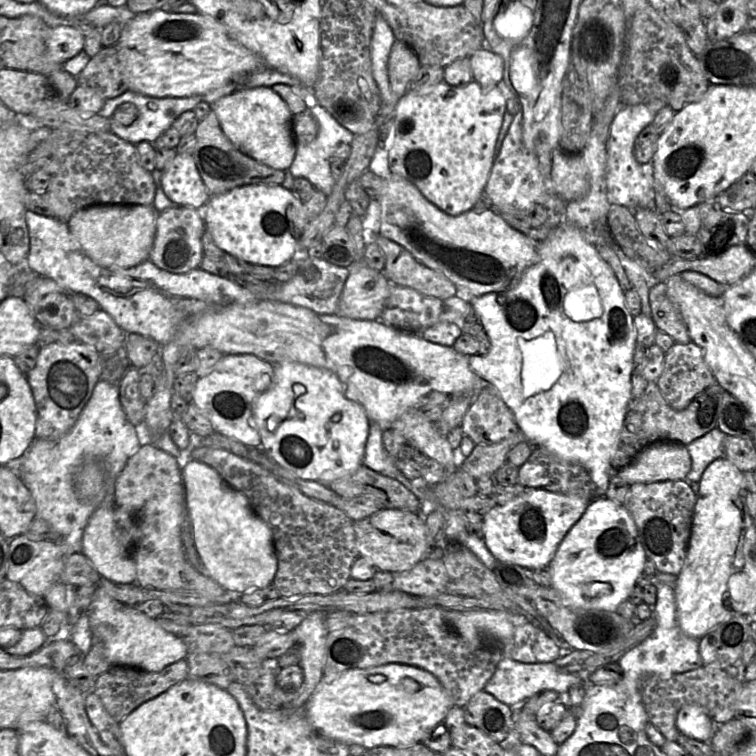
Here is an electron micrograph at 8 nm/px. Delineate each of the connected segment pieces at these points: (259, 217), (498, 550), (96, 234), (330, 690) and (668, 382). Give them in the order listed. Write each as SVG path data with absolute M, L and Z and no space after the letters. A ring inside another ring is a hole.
M258 183L233 188L226 193L211 196L201 212L205 230L211 234L216 245L225 251L225 254L233 254L254 265L274 268L293 259L303 232L309 223L304 203L281 184Z
M537 488L521 492L504 504L497 504L483 518L484 541L497 561L535 569L549 565L556 550L572 526L582 517L590 500Z
M94 205L77 211L68 225L82 250L95 263L130 268L149 260L159 213L153 205Z
M391 663L323 675L306 701L305 715L319 734L369 750L379 746L407 747L423 743L431 731L444 722L452 707L448 693L433 674L414 666Z
M690 341L675 342L665 353L663 371L657 384L668 404L675 410L682 410L714 381L701 348Z

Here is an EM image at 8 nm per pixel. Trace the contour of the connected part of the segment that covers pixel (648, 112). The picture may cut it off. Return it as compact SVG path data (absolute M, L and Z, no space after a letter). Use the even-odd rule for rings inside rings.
M647 104L622 105L612 120L606 160L606 187L610 205L618 204L631 210L642 206L655 209L652 163L641 164L634 156L635 140L652 123L654 116L655 112Z

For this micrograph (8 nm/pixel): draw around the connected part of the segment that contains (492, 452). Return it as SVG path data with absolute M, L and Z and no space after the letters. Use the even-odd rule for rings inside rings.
M518 431L514 436L496 444L475 444L471 454L461 464L464 470L473 478L494 473L507 462L510 450L519 442L527 441L523 432Z

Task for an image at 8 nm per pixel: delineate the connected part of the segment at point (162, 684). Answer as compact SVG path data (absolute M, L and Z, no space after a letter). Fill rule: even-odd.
M185 659L174 662L158 672L148 672L126 666L113 666L97 676L95 692L100 697L107 712L116 722L120 723L141 704L164 693L188 677L189 669Z

